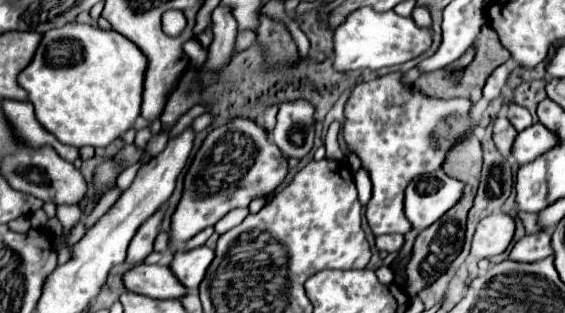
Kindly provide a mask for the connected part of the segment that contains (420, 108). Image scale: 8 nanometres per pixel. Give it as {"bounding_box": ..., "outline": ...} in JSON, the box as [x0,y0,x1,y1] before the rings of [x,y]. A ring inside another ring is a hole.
{"bounding_box":[343,72,475,236],"outline":[[[393,72],[387,76],[381,76],[371,82],[361,82],[353,88],[351,98],[345,104],[345,122],[343,122],[343,134],[345,142],[349,144],[349,150],[357,152],[363,166],[369,170],[371,182],[373,182],[373,196],[367,204],[367,222],[375,236],[381,234],[405,234],[411,226],[403,214],[403,192],[405,186],[413,176],[433,172],[441,168],[445,160],[445,152],[465,134],[475,128],[467,120],[467,112],[471,108],[471,102],[467,98],[453,98],[453,100],[433,100],[429,96],[423,96],[413,90],[413,86],[401,84],[401,74]]]}

